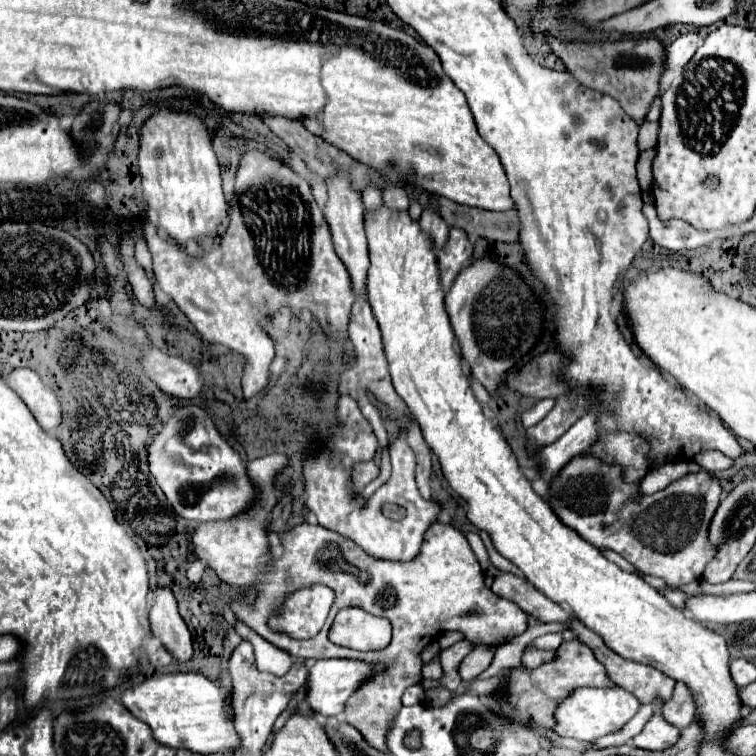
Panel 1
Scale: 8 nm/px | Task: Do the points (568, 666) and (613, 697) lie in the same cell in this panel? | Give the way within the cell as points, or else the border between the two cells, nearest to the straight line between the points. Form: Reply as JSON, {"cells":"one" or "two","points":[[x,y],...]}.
{"cells":"two","points":[[556,724],[554,713],[557,706],[560,706],[560,703],[565,701],[565,698],[574,694],[575,690],[586,687],[616,688],[616,686]]}

